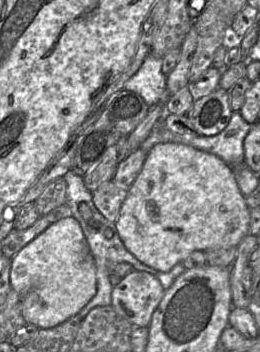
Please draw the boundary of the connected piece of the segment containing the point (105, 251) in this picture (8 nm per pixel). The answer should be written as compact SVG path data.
M71 169L64 175L64 179L67 184L66 190L66 204L70 210L70 216L74 217L80 224L82 232L89 244L92 256L94 258L95 266L96 266L96 280L97 280L97 292L94 297L81 309L81 318L85 318L86 315L97 306L107 306L111 305L111 293L113 286L110 283L110 275L108 272L108 264L113 262L127 262L133 266L135 270L145 271L152 275L154 275L158 279L158 275L156 275L155 269L149 267L142 262L140 262L133 254L131 254L124 246L122 240L120 239L118 232L115 227L115 223L107 220L95 207L92 200L92 192L88 190L84 184L83 177L75 174Z

